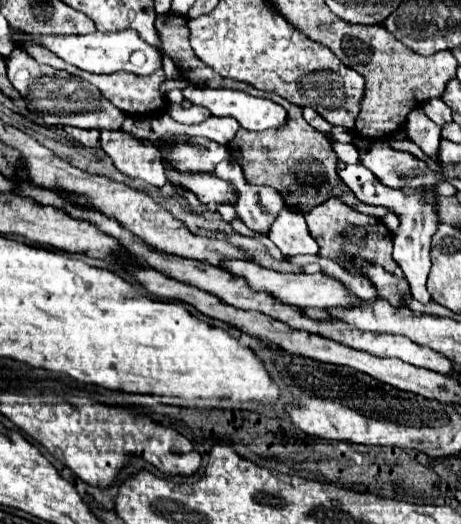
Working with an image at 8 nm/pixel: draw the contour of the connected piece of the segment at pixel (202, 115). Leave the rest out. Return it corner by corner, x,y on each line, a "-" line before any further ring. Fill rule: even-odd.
171,104
167,108
169,116
177,122
183,122
183,124
199,124
203,120
209,118
209,110
205,110
203,106
191,106
191,108
181,108
179,104

